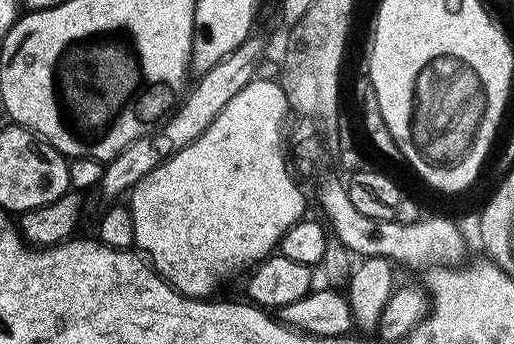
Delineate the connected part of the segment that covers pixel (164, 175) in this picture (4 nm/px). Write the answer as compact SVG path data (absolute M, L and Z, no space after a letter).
M279 81L251 82L226 104L222 116L194 145L158 167L132 191L135 249L164 281L187 298L211 299L223 282L273 257L286 232L305 221L304 194L292 179L286 148L284 152L284 121L288 114L287 94Z

